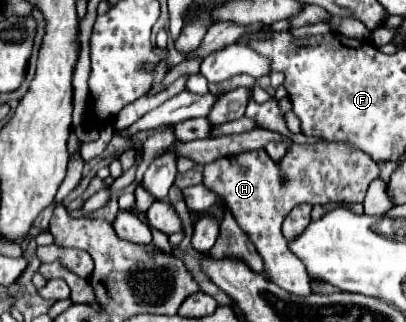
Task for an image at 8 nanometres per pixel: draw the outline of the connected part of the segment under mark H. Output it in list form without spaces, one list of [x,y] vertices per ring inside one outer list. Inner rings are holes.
[[[330,141],[302,143],[302,145],[292,143],[280,165],[276,165],[264,149],[244,151],[244,155],[230,155],[228,159],[216,159],[216,163],[204,165],[204,185],[210,191],[214,191],[220,201],[226,203],[226,207],[230,209],[236,223],[248,233],[248,237],[252,239],[252,243],[256,245],[258,253],[262,255],[262,259],[266,263],[266,271],[268,271],[266,275],[270,275],[268,279],[294,295],[310,295],[310,277],[304,271],[304,263],[300,263],[300,259],[296,259],[296,255],[292,255],[286,247],[286,239],[280,231],[284,217],[300,203],[310,203],[310,205],[316,205],[316,203],[362,203],[368,185],[378,175],[380,175],[380,165],[376,161],[372,161],[370,155],[366,155],[364,151],[358,151],[358,147],[352,147],[352,143],[330,143]],[[282,175],[288,175],[290,181],[282,183]]]

